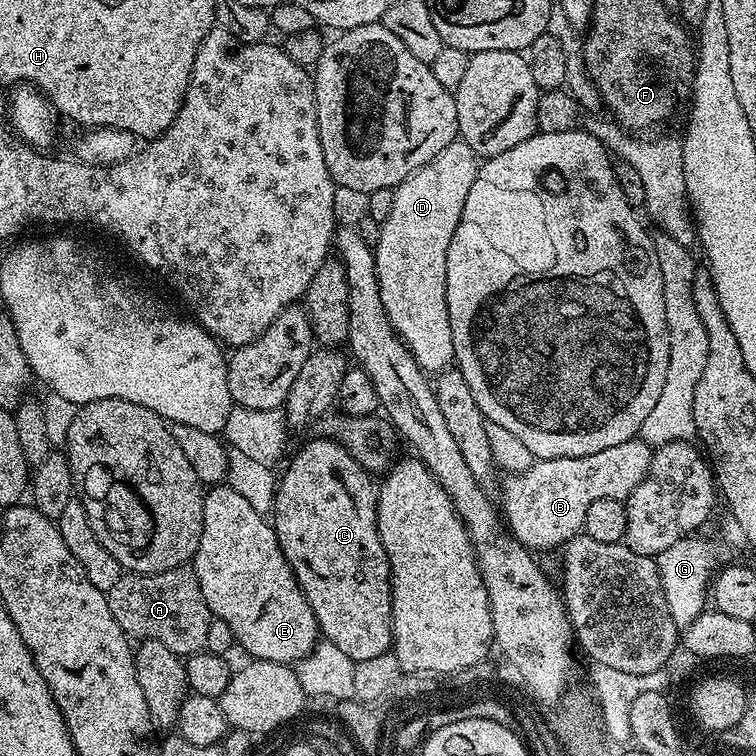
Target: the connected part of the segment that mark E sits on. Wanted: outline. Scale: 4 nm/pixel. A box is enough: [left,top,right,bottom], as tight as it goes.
[194,486,322,665]

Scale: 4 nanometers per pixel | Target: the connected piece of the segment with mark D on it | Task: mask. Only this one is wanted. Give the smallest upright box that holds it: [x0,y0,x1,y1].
[374,140,478,374]

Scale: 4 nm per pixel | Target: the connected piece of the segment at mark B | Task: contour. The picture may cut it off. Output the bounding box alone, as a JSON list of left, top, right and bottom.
[502,438,653,550]

